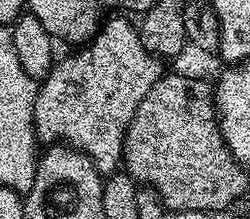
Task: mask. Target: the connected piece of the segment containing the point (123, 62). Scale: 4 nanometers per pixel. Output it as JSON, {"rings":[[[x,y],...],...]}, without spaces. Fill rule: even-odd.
{"rings":[[[118,16],[99,27],[92,42],[79,47],[71,56],[57,61],[45,80],[41,81],[38,97],[34,103],[34,135],[43,145],[50,146],[63,136],[65,143],[89,156],[96,170],[103,174],[119,171],[122,164],[122,143],[126,137],[128,126],[132,122],[132,114],[136,114],[136,106],[156,86],[156,82],[164,74],[163,61],[147,50],[140,42],[137,27],[129,24],[124,17]]]}

